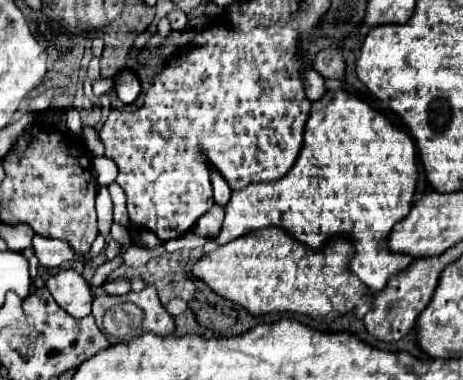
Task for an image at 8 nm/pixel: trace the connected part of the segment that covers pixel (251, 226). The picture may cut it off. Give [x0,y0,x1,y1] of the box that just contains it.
[163,91,418,291]

